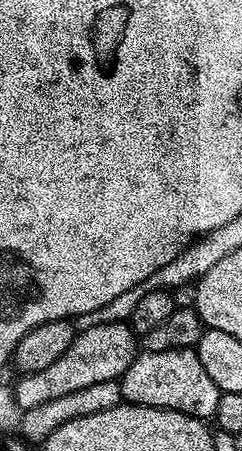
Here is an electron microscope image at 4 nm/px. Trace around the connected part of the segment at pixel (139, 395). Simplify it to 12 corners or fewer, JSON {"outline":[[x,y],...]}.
{"outline":[[192,349],[141,350],[125,403],[205,421],[222,394]]}

